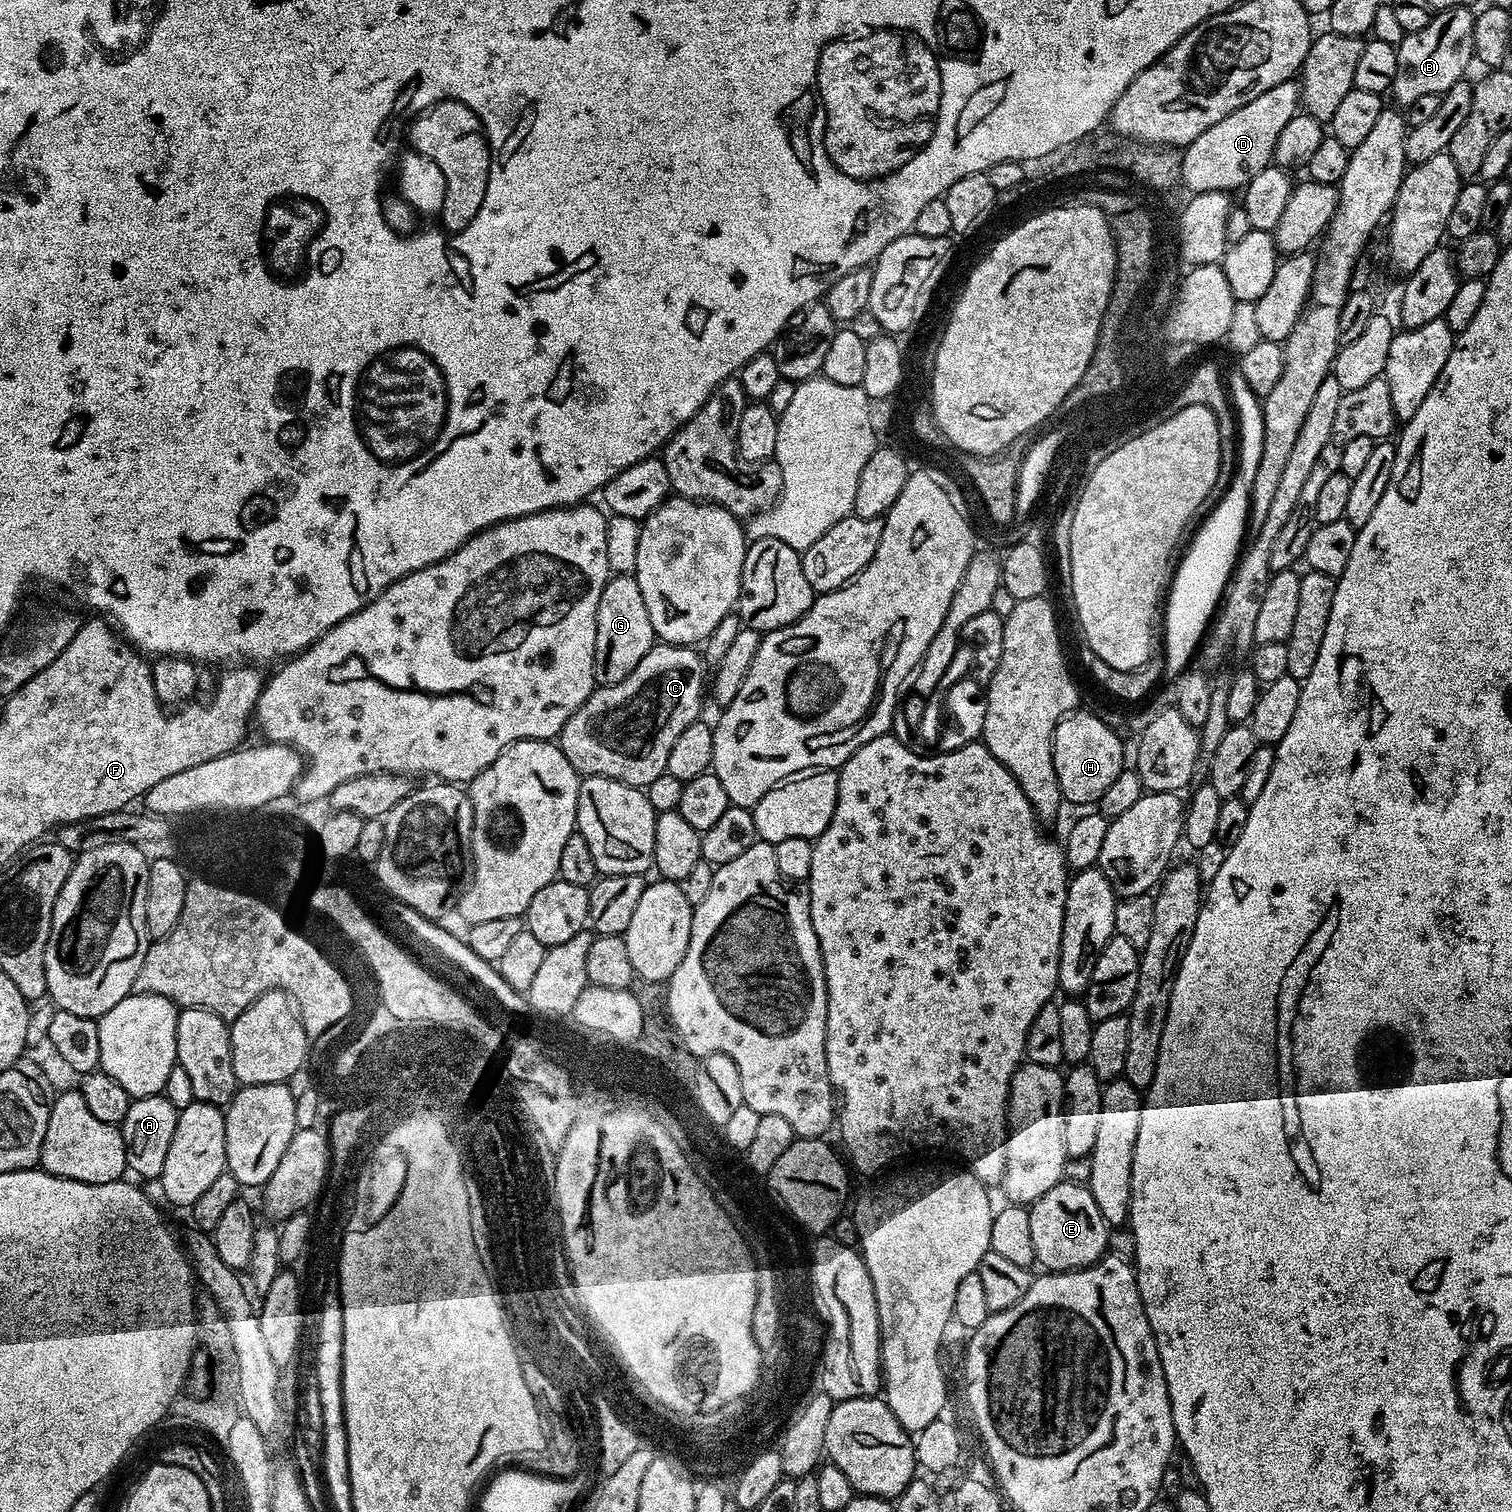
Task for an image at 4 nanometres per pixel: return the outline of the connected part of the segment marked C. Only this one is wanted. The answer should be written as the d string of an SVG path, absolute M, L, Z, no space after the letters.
M657 642L646 658L642 658L642 662L638 662L638 666L634 666L626 678L622 678L622 682L597 687L560 731L558 743L570 766L574 766L581 777L605 776L641 790L647 789L654 778L666 772L670 749L678 739L678 734L682 734L686 726L702 716L700 703L704 700L706 680L704 684L704 664L696 651L692 646Z

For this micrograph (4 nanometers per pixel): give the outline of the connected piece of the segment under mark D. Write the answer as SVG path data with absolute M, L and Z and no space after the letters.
M1285 82L1266 90L1266 94L1258 94L1258 98L1254 98L1254 102L1246 102L1246 106L1226 114L1226 118L1222 118L1222 122L1210 126L1210 130L1206 130L1202 134L1198 134L1198 138L1194 138L1194 142L1183 149L1180 162L1180 179L1183 187L1188 187L1189 193L1192 194L1198 192L1231 193L1232 188L1243 189L1244 185L1250 182L1250 178L1254 178L1254 174L1258 174L1273 163L1278 134L1282 134L1286 122L1290 122L1290 118L1294 118L1298 114L1300 107L1299 83Z

